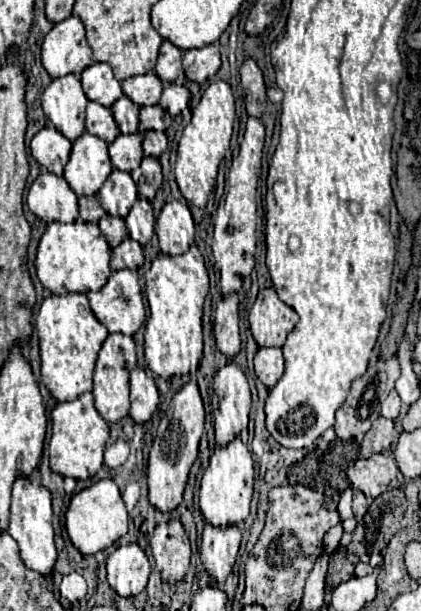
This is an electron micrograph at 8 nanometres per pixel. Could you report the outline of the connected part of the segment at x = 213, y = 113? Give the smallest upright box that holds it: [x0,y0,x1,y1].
[176,80,234,208]

